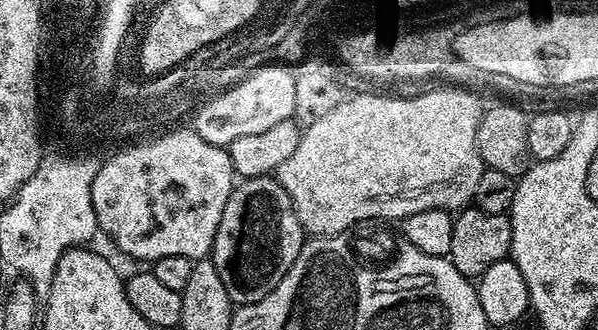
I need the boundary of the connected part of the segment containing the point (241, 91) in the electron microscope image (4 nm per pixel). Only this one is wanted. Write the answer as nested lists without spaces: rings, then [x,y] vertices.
[[[272,62],[257,68],[247,80],[227,89],[219,96],[212,96],[199,108],[193,127],[205,142],[229,145],[233,138],[245,138],[245,134],[261,134],[261,130],[269,130],[269,126],[277,126],[277,122],[285,122],[295,116],[297,102],[297,86],[295,73],[290,67],[279,62]]]

